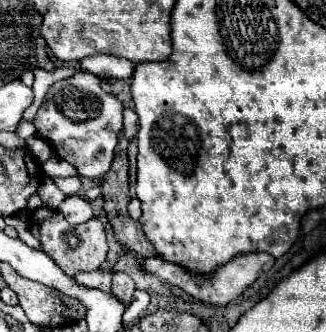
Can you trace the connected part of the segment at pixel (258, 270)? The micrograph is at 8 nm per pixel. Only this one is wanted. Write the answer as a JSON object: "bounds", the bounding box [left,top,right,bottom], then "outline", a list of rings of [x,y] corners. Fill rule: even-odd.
{"bounds":[144,253,274,307],"outline":[[[244,253],[244,255],[238,255],[234,257],[232,261],[228,261],[226,265],[222,265],[222,269],[218,269],[218,273],[208,279],[208,277],[202,277],[202,275],[192,275],[188,273],[186,269],[182,267],[176,267],[172,263],[166,263],[158,257],[150,257],[144,261],[144,269],[152,275],[158,275],[160,279],[166,279],[170,281],[170,285],[176,285],[180,289],[184,289],[188,295],[200,299],[202,303],[208,303],[208,305],[218,305],[218,307],[226,307],[228,303],[236,301],[262,273],[270,271],[274,265],[274,257],[270,253]]]}

